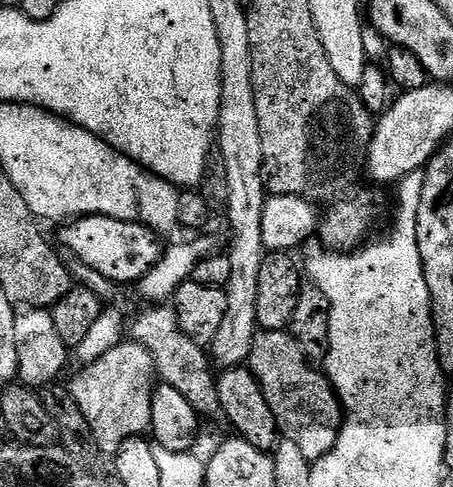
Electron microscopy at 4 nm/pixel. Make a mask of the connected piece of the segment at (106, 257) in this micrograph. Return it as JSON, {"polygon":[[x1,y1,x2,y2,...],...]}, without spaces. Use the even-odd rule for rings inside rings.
{"polygon":[[89,216,67,225,64,244,76,255,77,261,91,264,113,285,135,285,162,257,161,237,144,224,131,220,115,220,109,216],[160,239,160,240,159,240]]}

